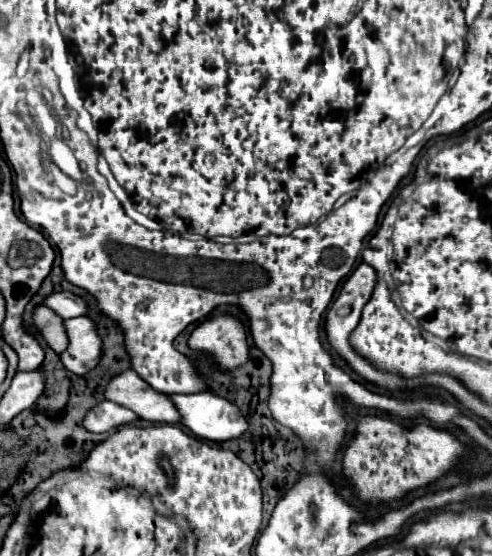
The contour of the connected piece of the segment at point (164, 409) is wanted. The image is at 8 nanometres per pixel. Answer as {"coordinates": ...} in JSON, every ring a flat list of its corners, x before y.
{"coordinates":[[126,371,112,379,104,391,104,397,108,401,114,401,118,405,124,405,126,409,132,409,140,419,152,421,152,423,180,423,182,417,174,405,174,401,154,391,136,371]]}

